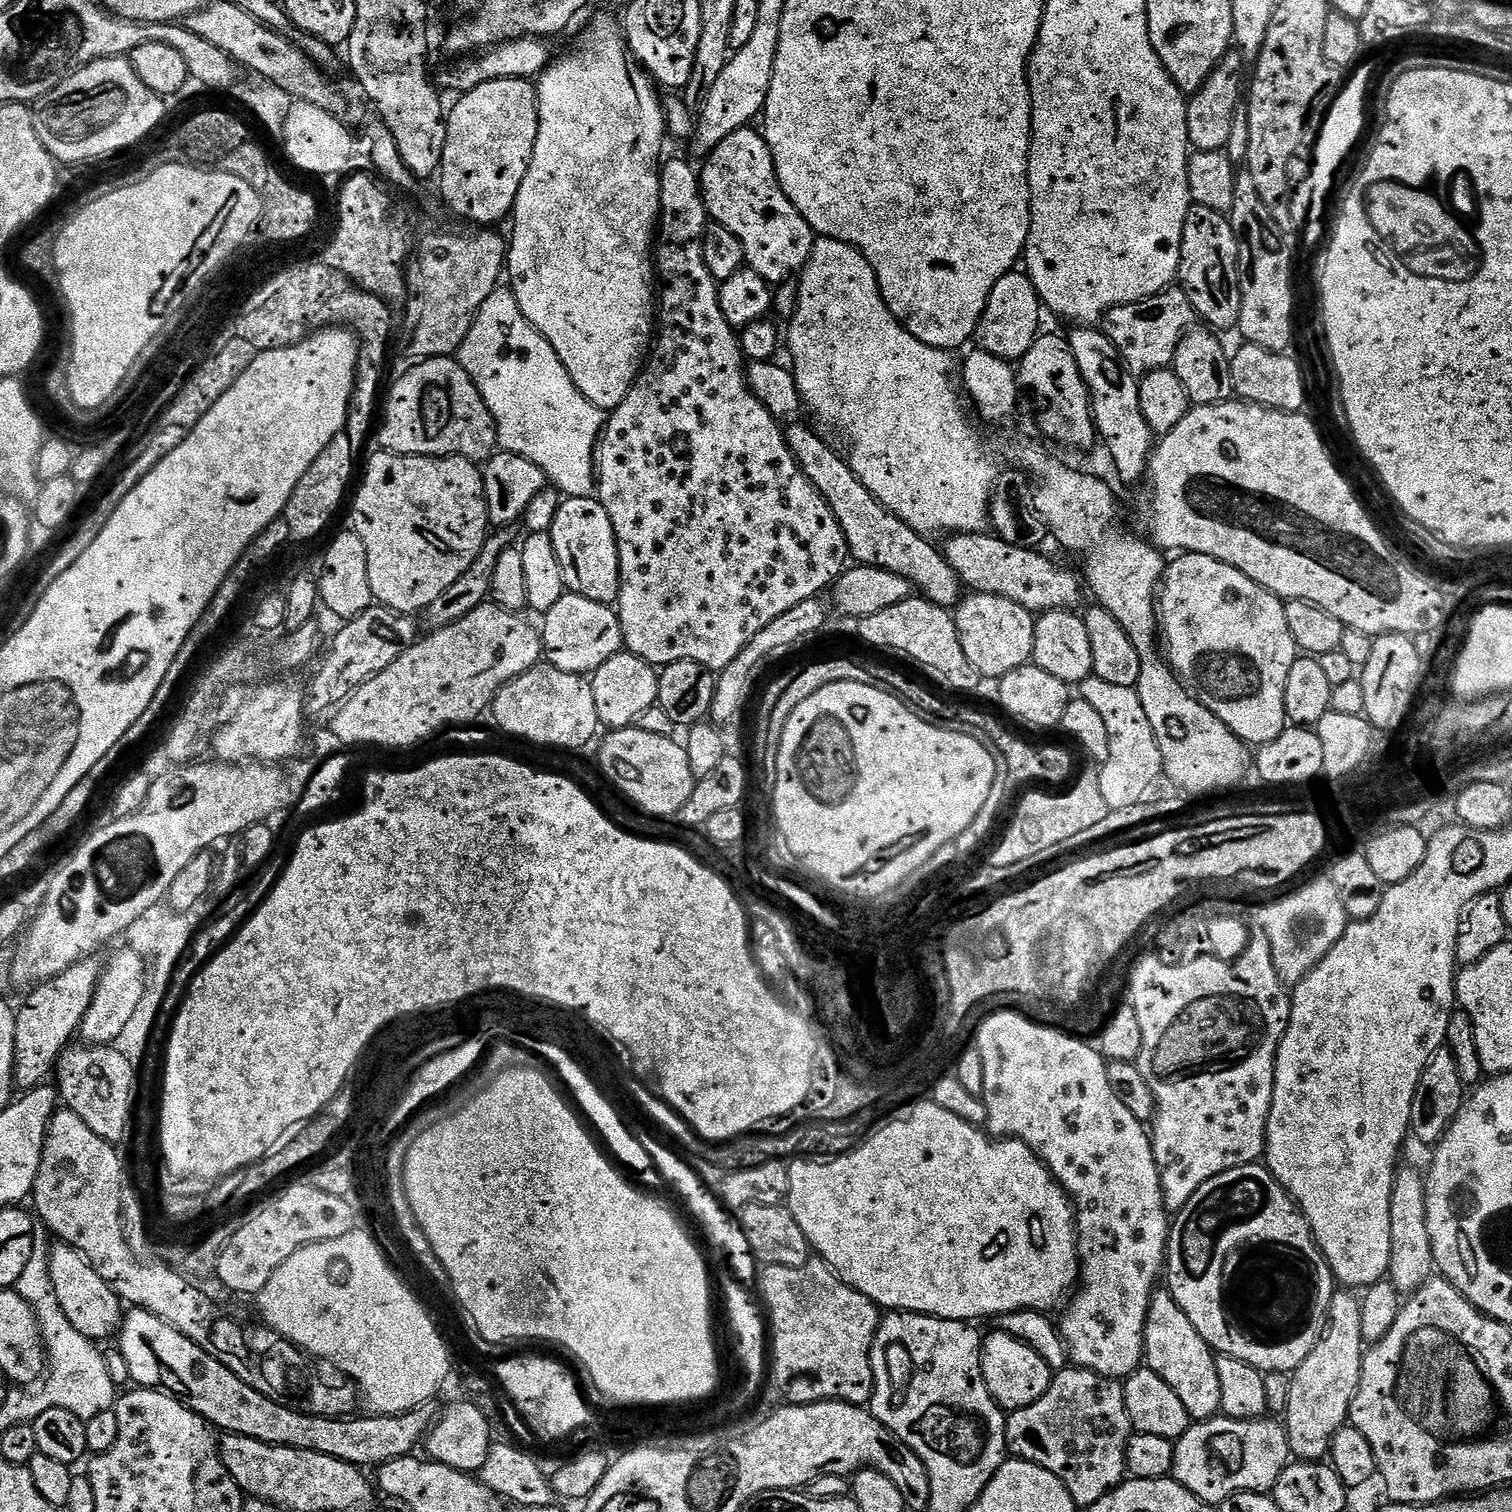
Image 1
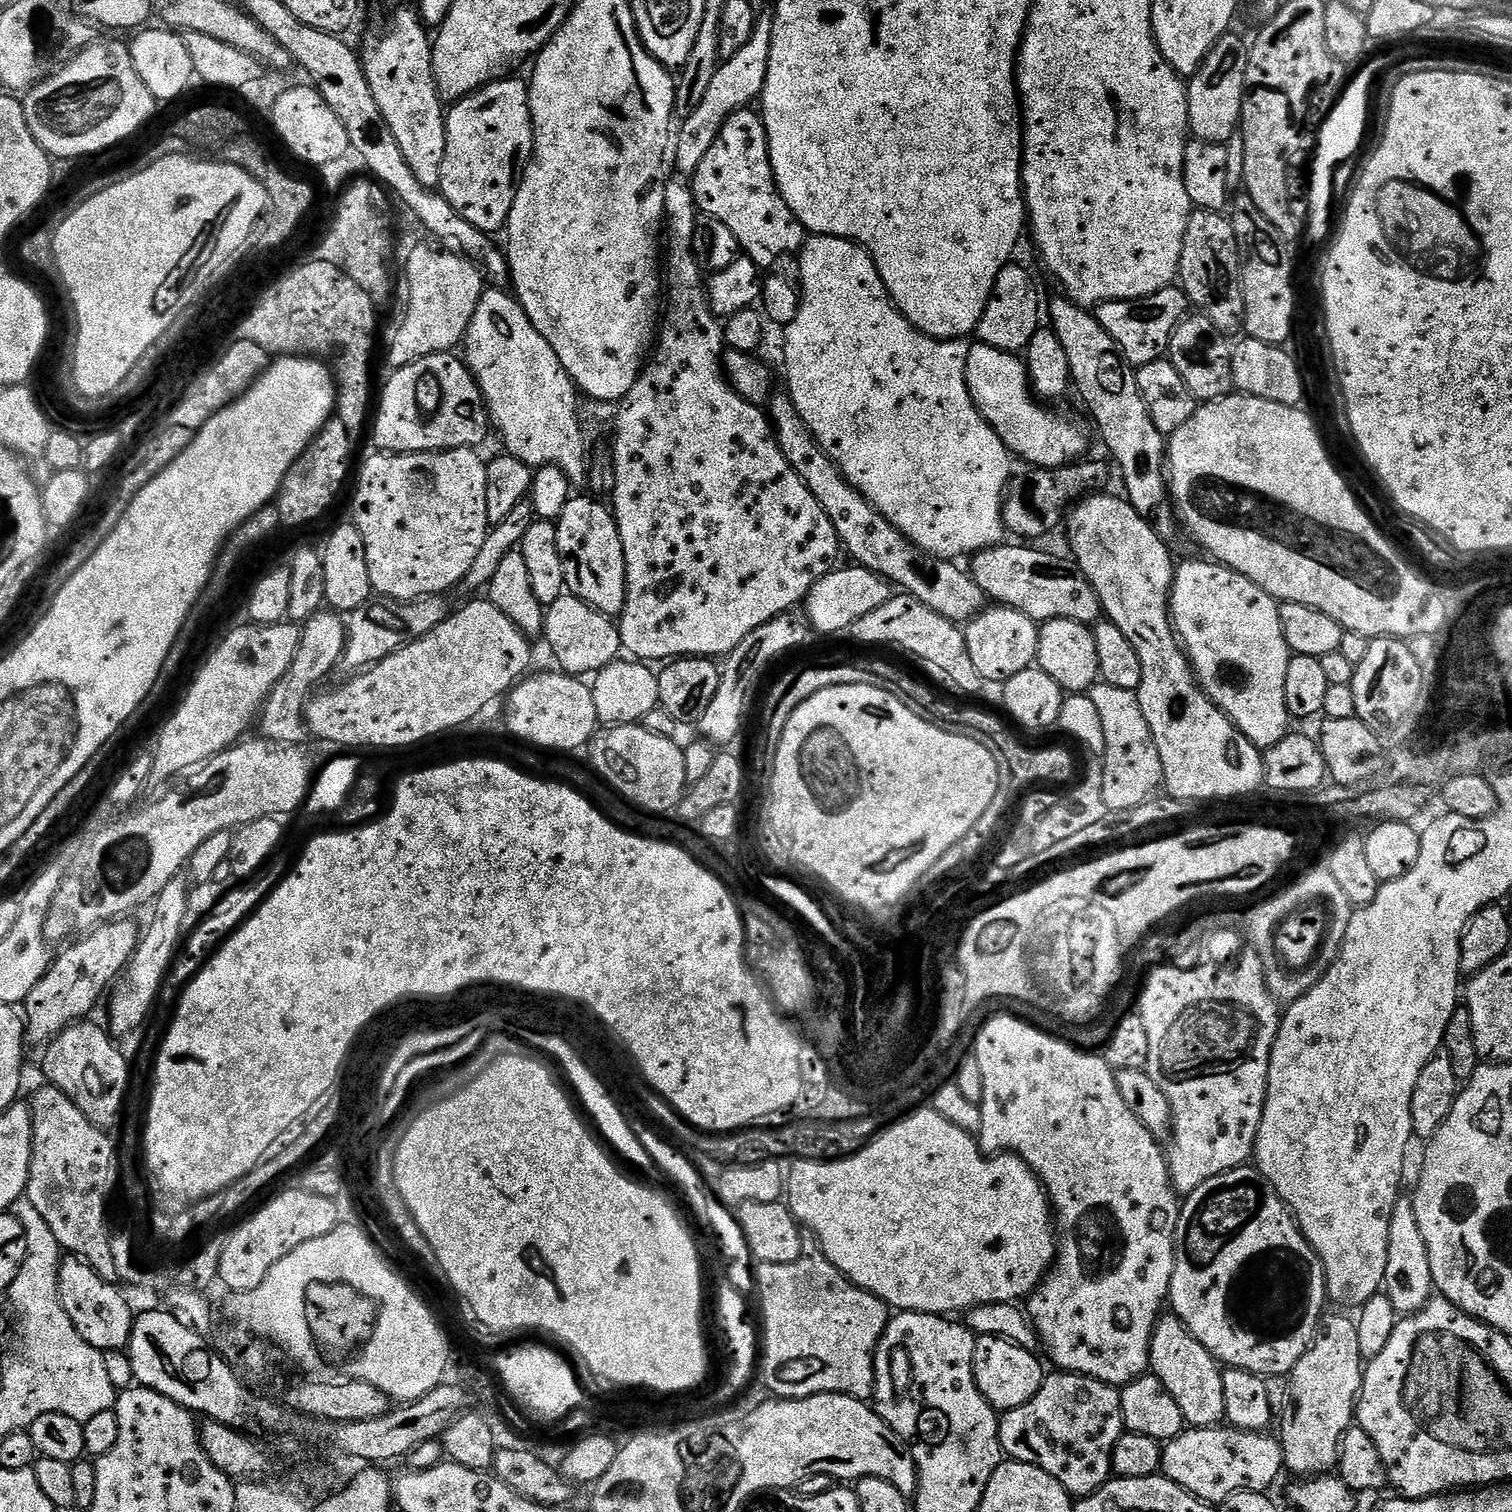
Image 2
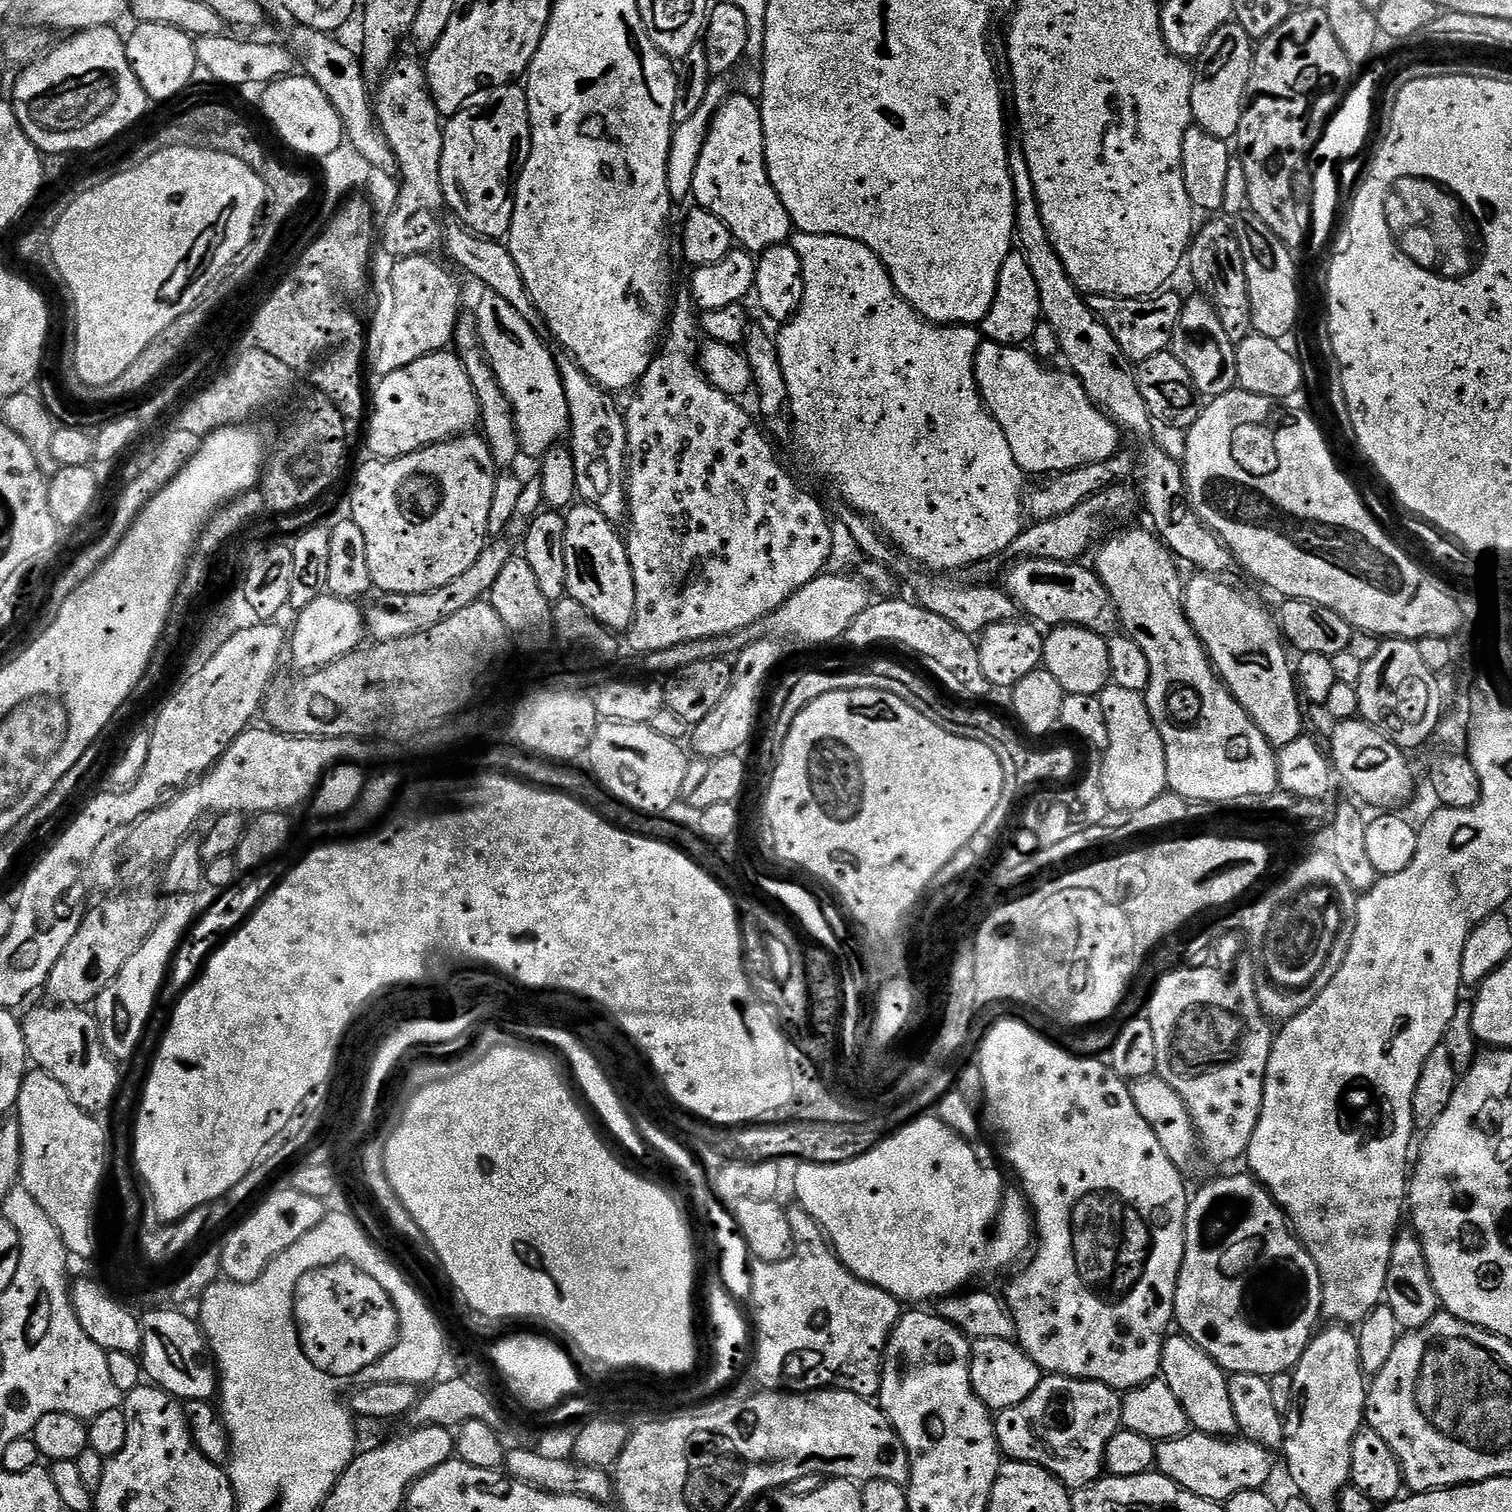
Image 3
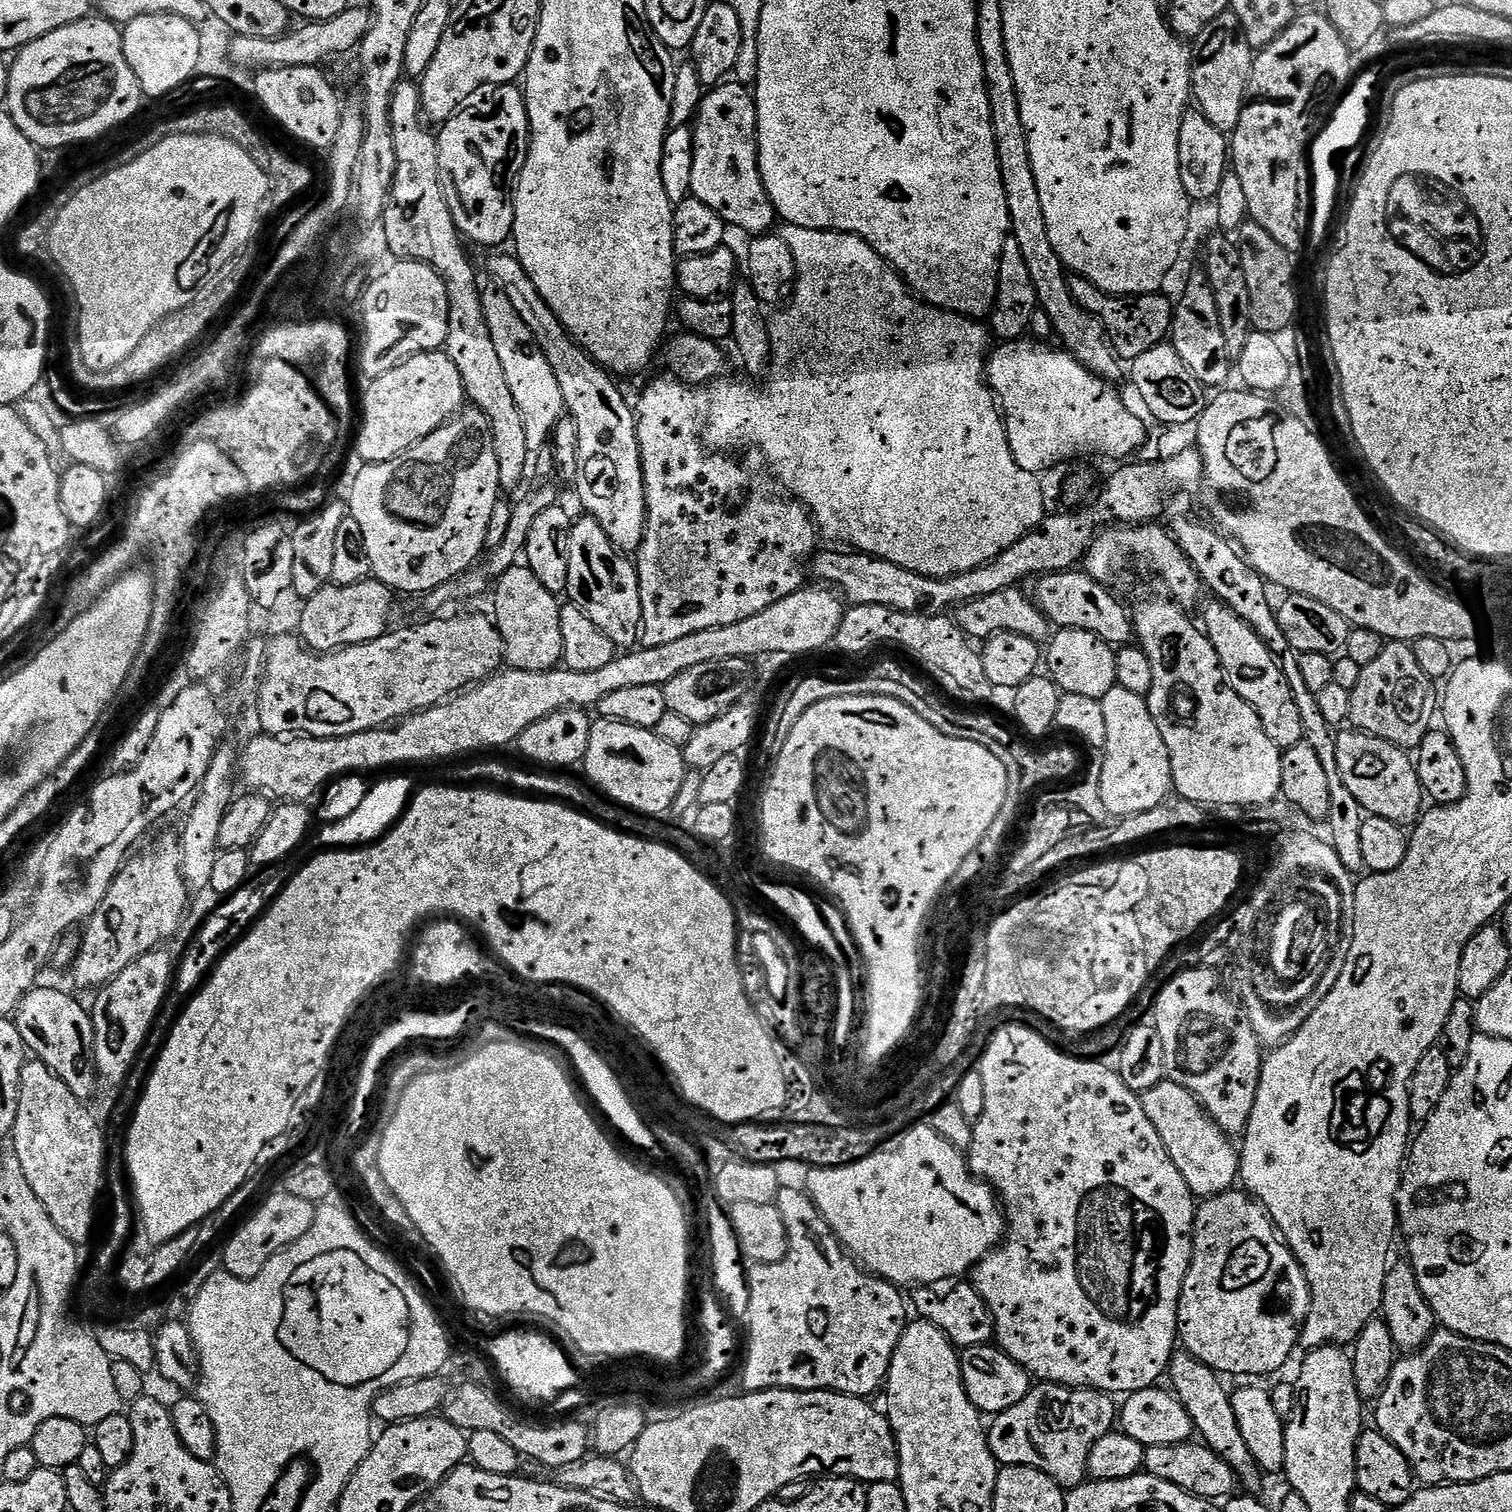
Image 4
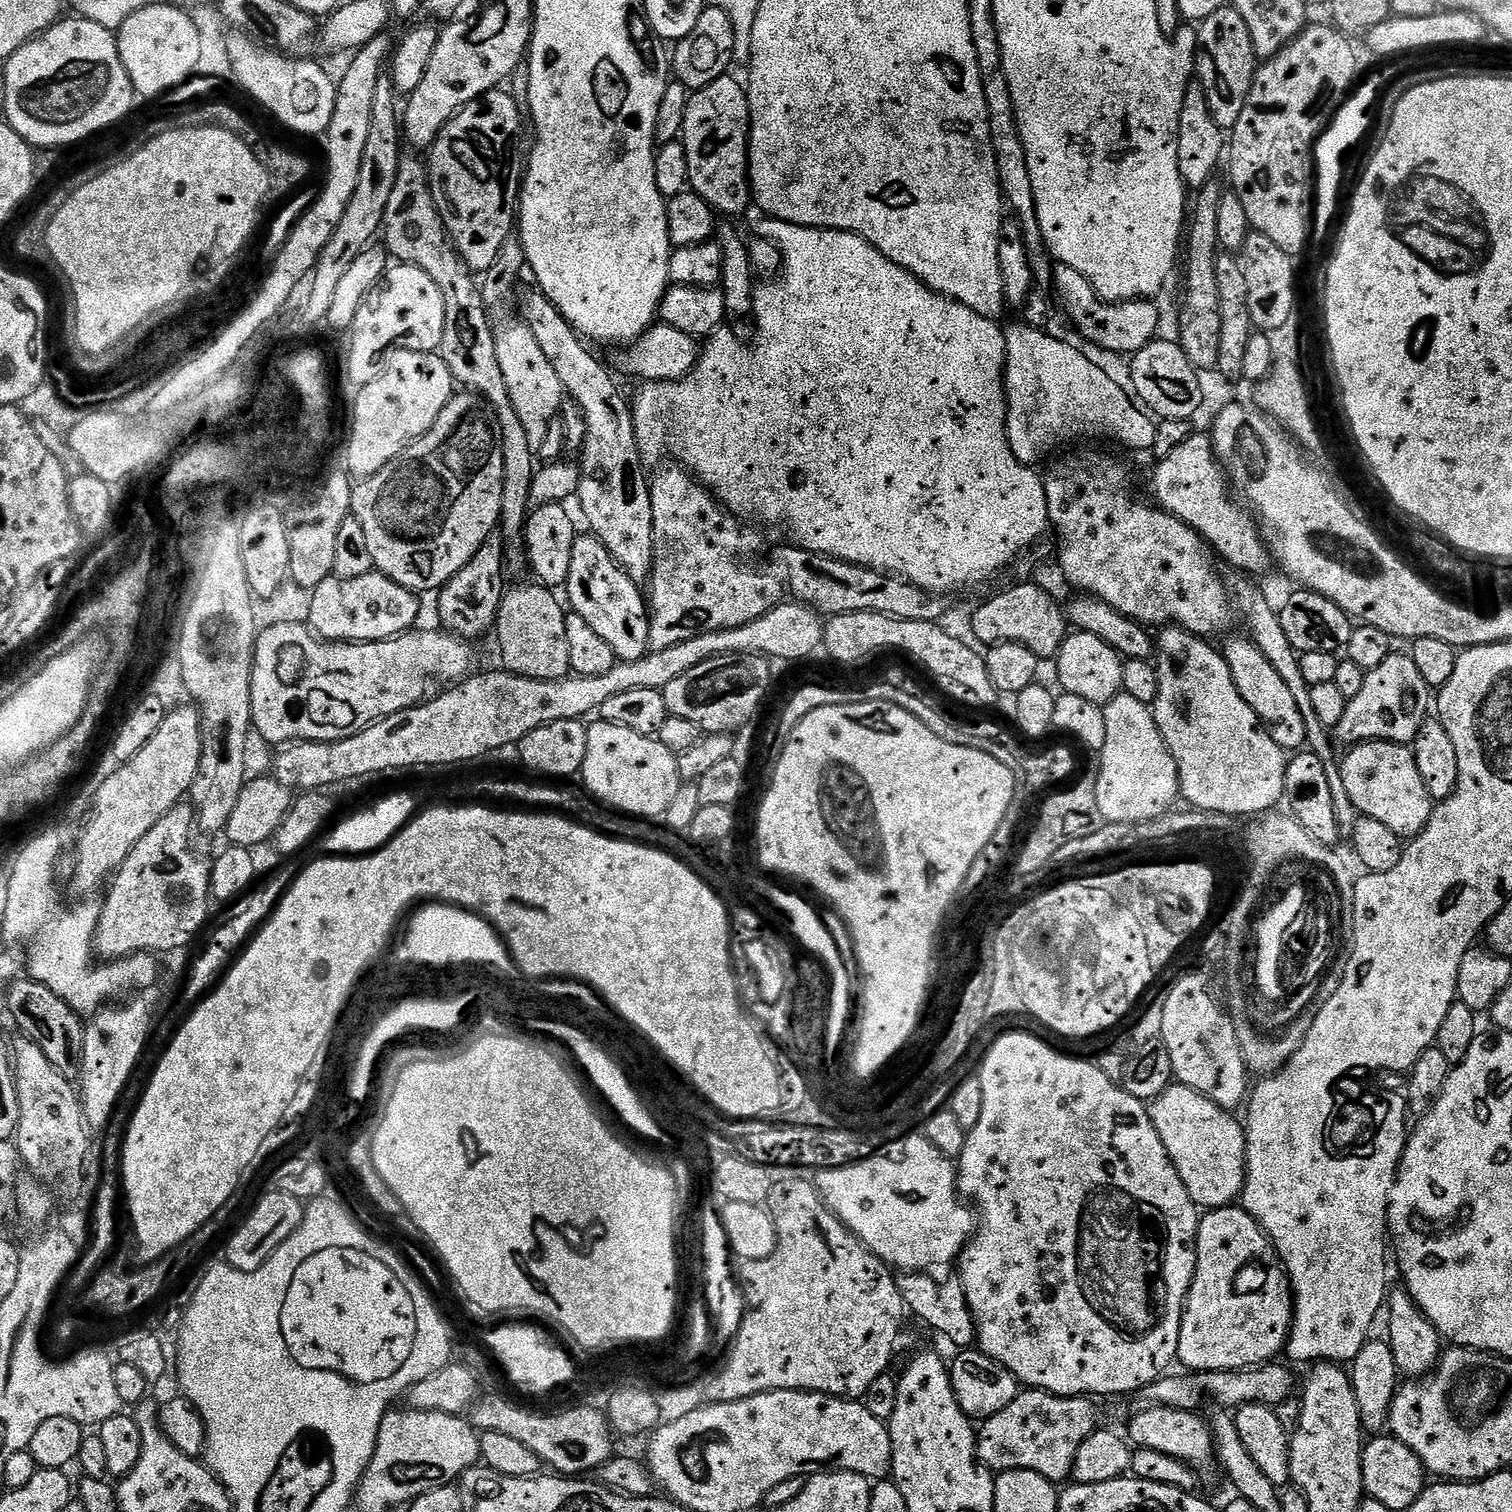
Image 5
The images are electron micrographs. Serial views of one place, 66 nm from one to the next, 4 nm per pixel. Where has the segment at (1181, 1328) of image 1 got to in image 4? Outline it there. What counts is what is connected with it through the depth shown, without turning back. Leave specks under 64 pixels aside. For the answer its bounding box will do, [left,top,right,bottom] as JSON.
[1167,1350,1262,1493]

